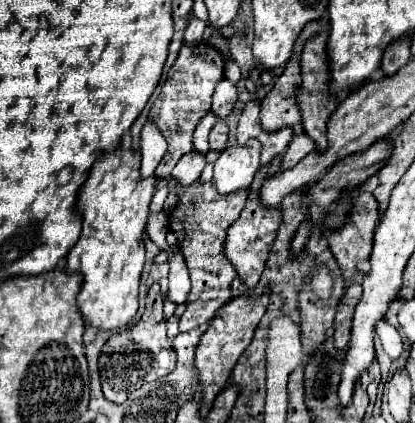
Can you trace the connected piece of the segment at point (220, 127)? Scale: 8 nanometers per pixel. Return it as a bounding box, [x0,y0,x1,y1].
[209,121,227,151]

